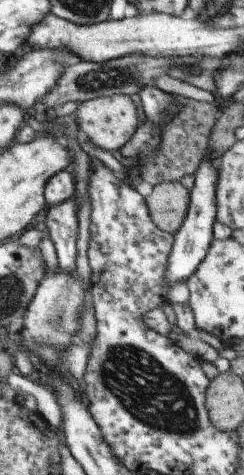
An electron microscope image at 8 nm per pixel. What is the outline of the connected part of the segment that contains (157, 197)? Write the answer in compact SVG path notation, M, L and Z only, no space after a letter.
M167 181L153 187L146 202L160 230L177 233L182 228L190 209L190 191L179 181Z

